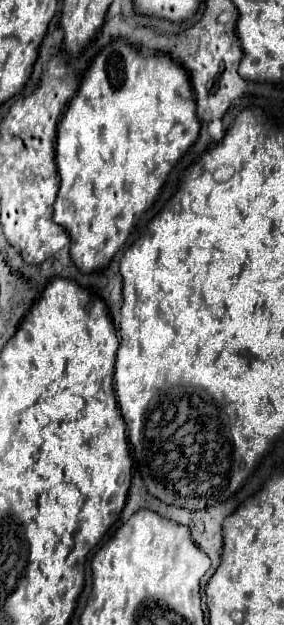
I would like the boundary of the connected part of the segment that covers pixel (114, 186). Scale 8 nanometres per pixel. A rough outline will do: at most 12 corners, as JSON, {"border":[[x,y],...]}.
{"border":[[110,42],[58,124],[54,220],[102,270],[200,120],[186,70]]}

